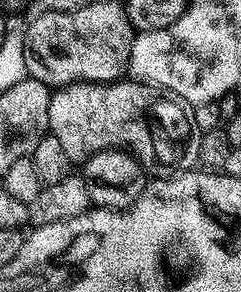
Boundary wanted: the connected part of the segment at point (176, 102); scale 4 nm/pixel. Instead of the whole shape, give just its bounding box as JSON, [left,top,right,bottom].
[48,79,202,171]

